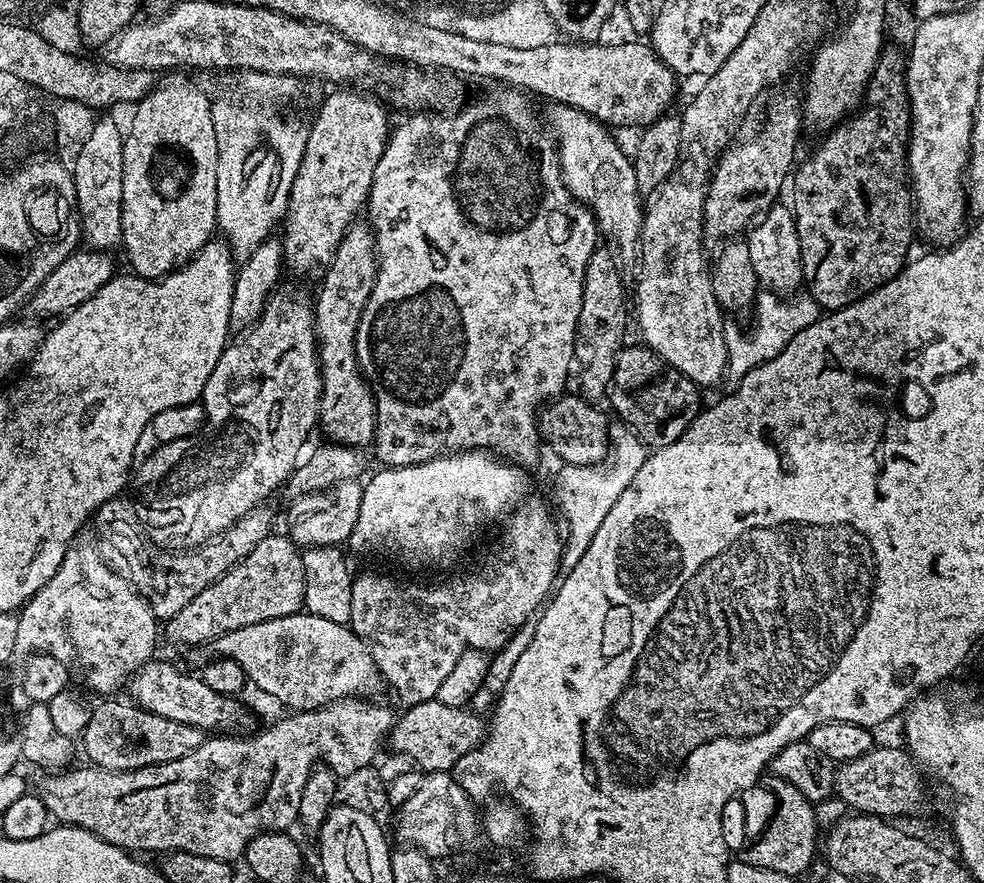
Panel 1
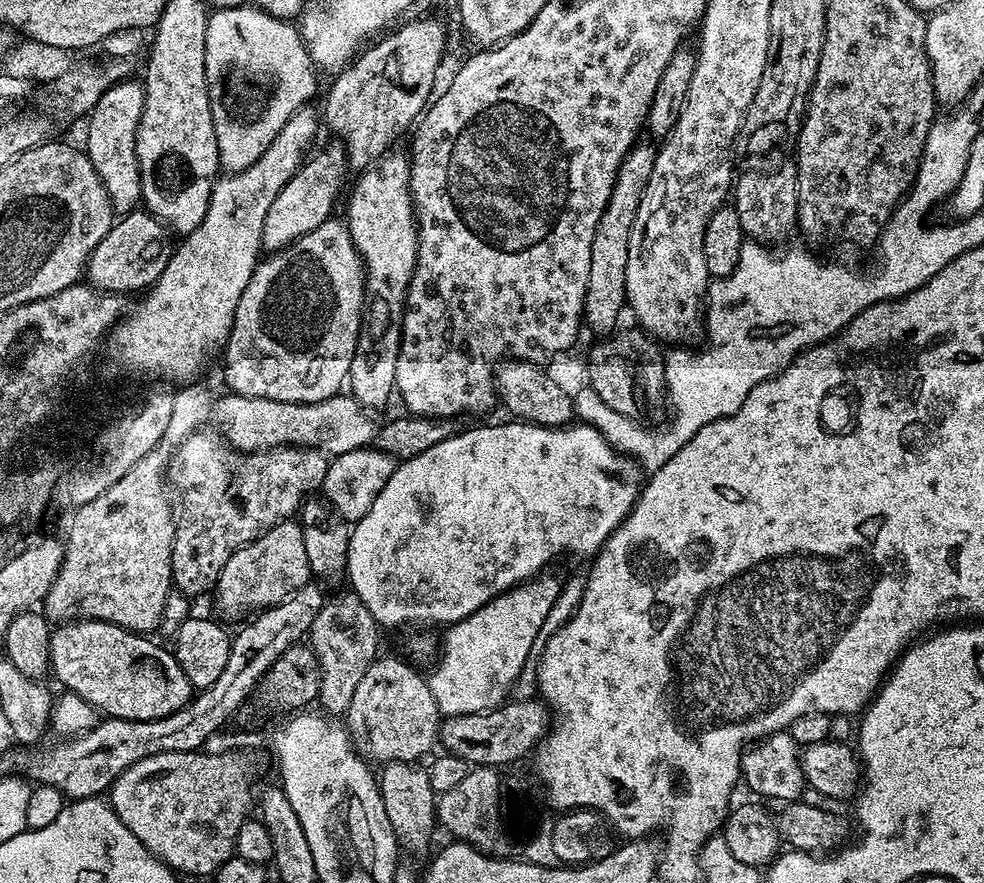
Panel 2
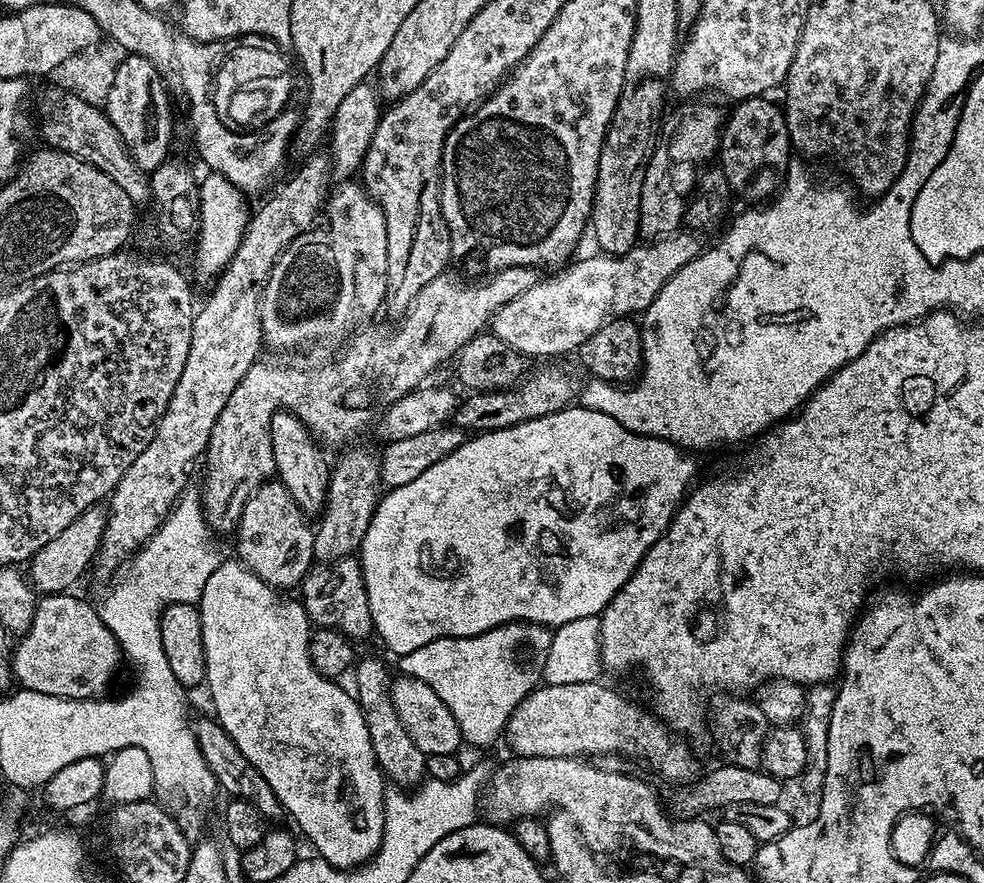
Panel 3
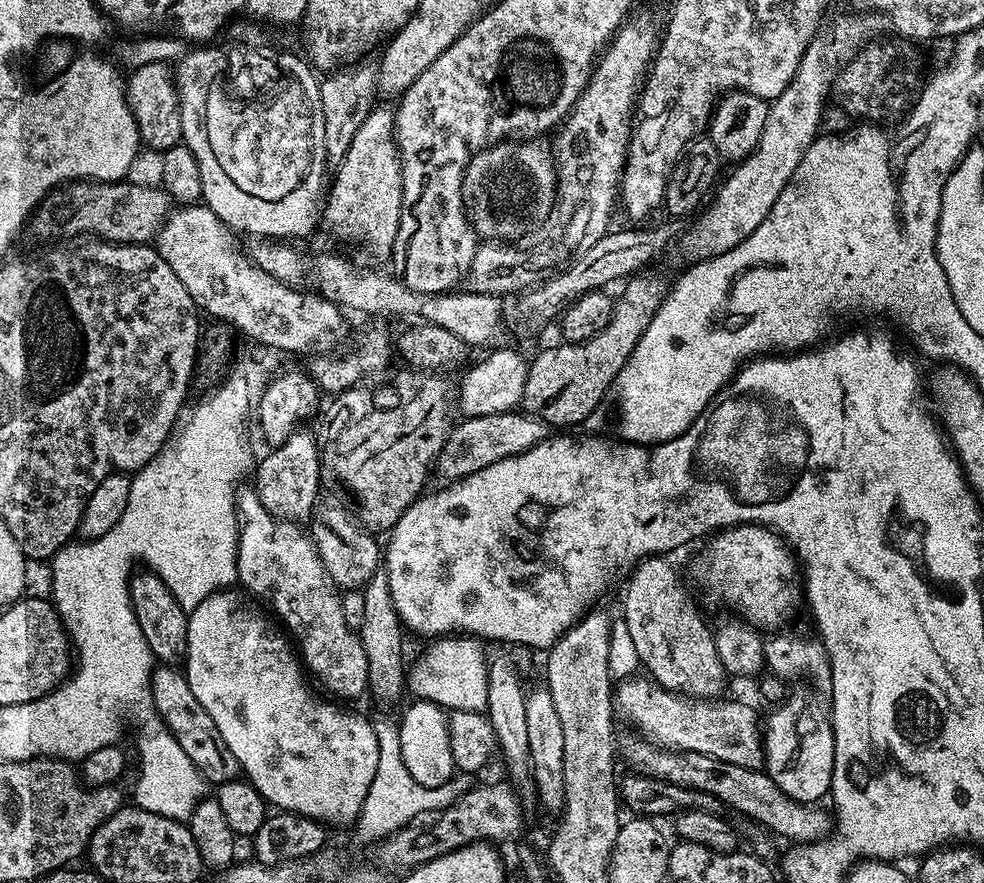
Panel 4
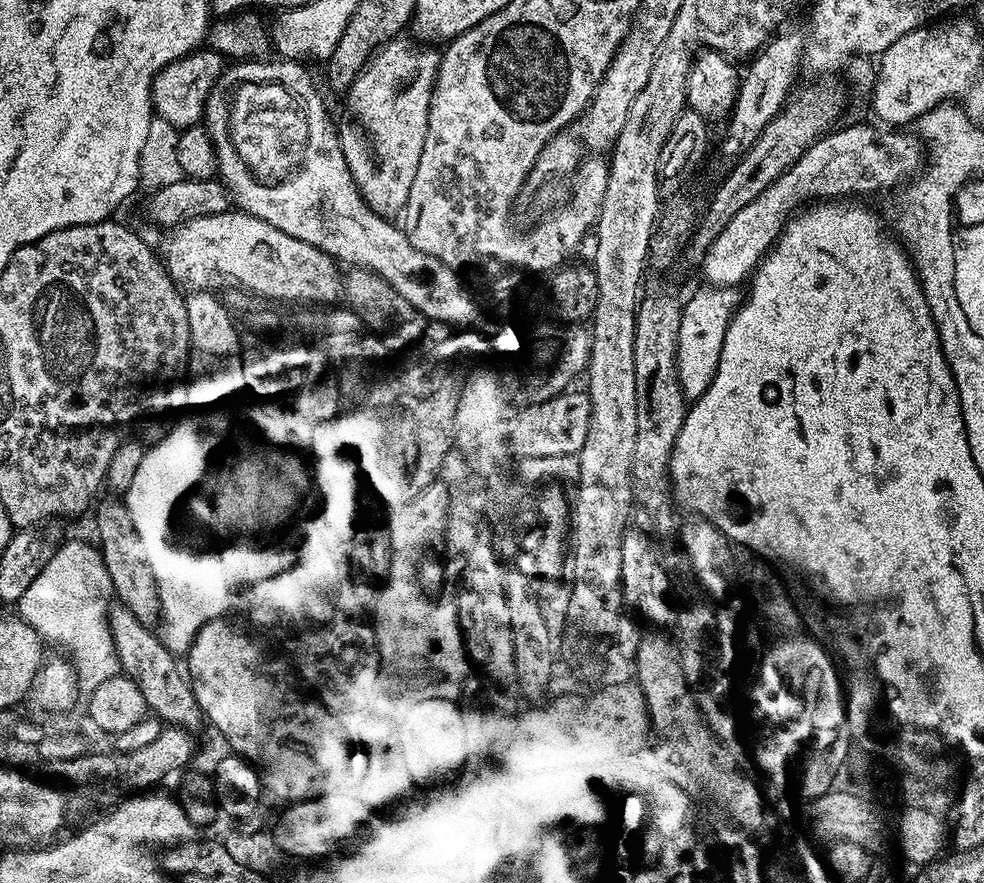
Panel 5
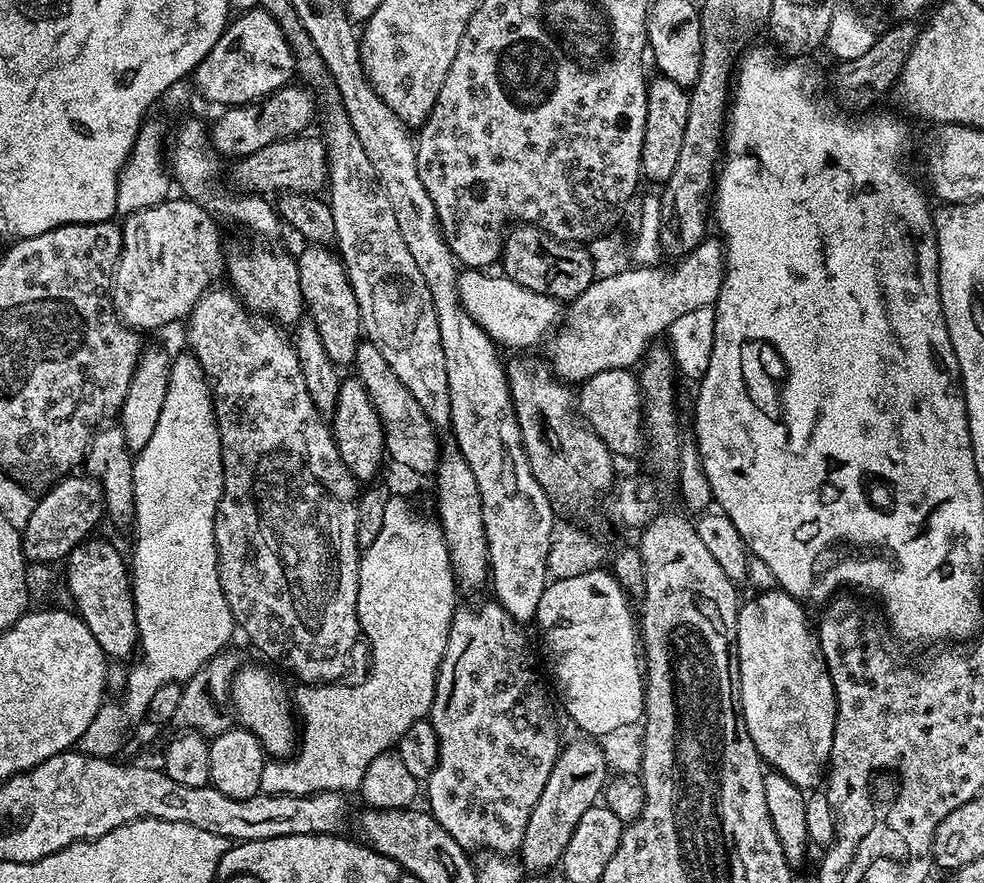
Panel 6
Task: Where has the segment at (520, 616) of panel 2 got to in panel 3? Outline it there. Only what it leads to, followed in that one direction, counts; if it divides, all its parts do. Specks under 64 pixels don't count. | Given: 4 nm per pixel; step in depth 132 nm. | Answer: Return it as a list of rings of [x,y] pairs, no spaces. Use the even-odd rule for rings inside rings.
[[[510,623],[474,636],[444,636],[399,657],[400,672],[418,678],[441,698],[458,722],[461,739],[468,745],[486,746],[503,735],[517,705],[531,692],[534,682],[516,664],[516,652],[526,645],[544,652],[551,631],[538,624]]]

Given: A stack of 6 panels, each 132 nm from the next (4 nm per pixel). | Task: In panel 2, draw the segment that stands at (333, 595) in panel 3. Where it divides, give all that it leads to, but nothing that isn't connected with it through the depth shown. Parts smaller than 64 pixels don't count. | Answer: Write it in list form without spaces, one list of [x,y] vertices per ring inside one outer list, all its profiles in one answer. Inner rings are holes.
[[[346,592],[325,601],[308,633],[309,645],[314,649],[320,665],[317,703],[325,713],[340,716],[347,711],[358,682],[379,655],[378,634],[379,624],[355,593]]]

